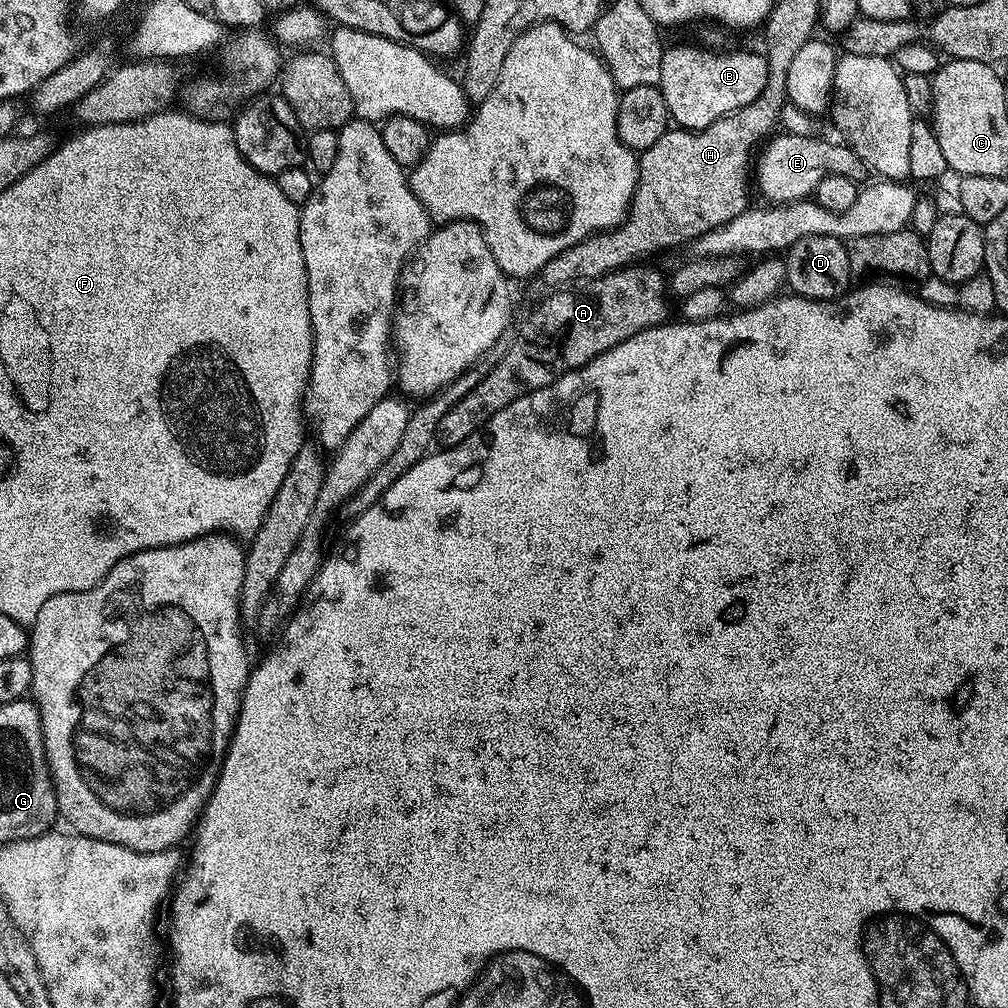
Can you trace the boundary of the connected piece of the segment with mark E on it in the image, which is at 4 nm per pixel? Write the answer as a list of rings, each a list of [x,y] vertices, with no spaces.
[[[800,134],[777,135],[763,149],[763,156],[758,160],[758,182],[763,194],[771,203],[785,203],[809,197],[817,185],[828,175],[848,177],[862,182],[867,179],[868,169],[852,148],[846,144],[832,144],[826,140],[802,136]]]

